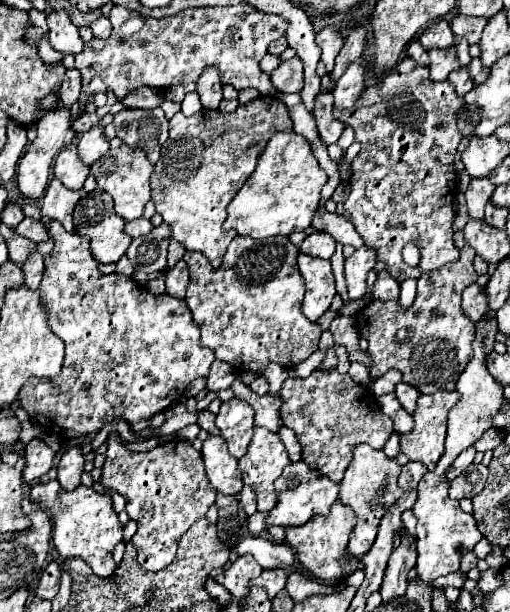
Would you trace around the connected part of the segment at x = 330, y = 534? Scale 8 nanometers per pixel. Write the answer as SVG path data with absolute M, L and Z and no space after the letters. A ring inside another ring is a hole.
M336 501L330 509L328 515L314 515L310 521L306 521L302 527L288 527L286 529L286 541L290 543L290 547L296 551L300 563L316 577L322 581L336 581L346 573L346 567L350 567L352 571L362 567L362 563L358 561L348 565L344 559L344 551L348 545L348 535L352 531L352 521L348 521L348 507L342 505L340 501Z

